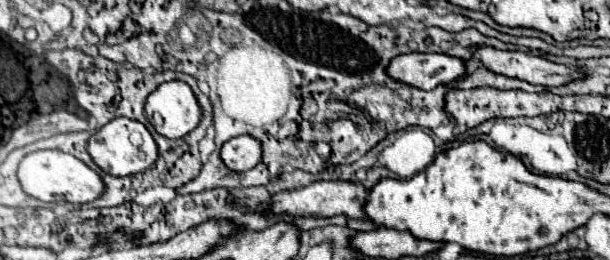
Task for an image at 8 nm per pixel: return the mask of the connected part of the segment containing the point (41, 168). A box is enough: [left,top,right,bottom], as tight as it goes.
[18,150,104,204]

